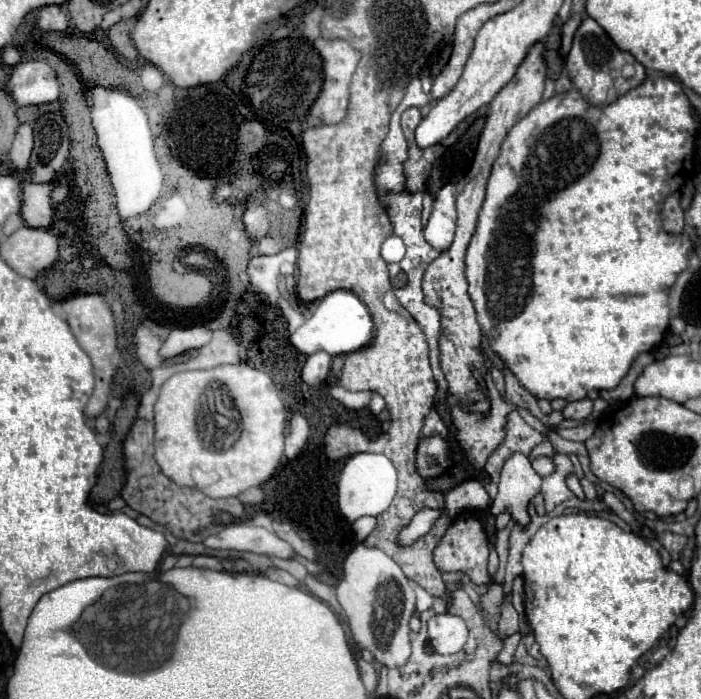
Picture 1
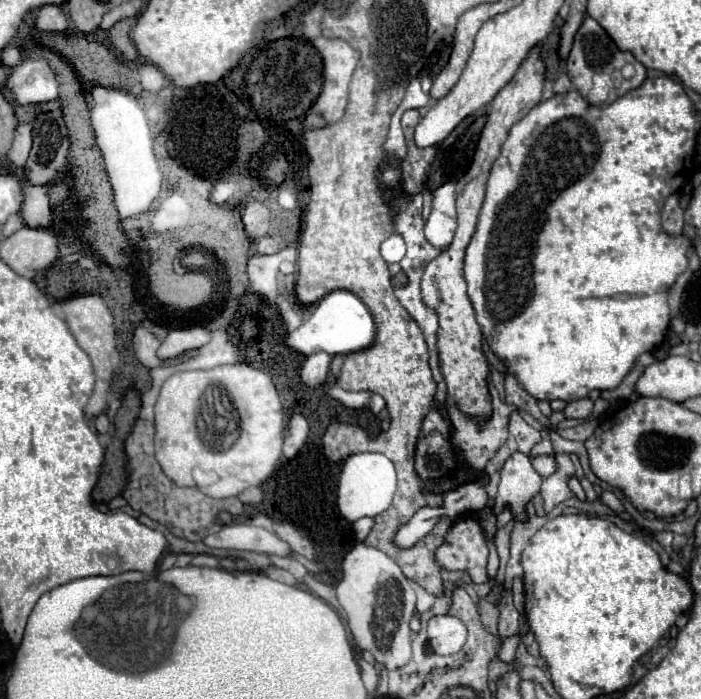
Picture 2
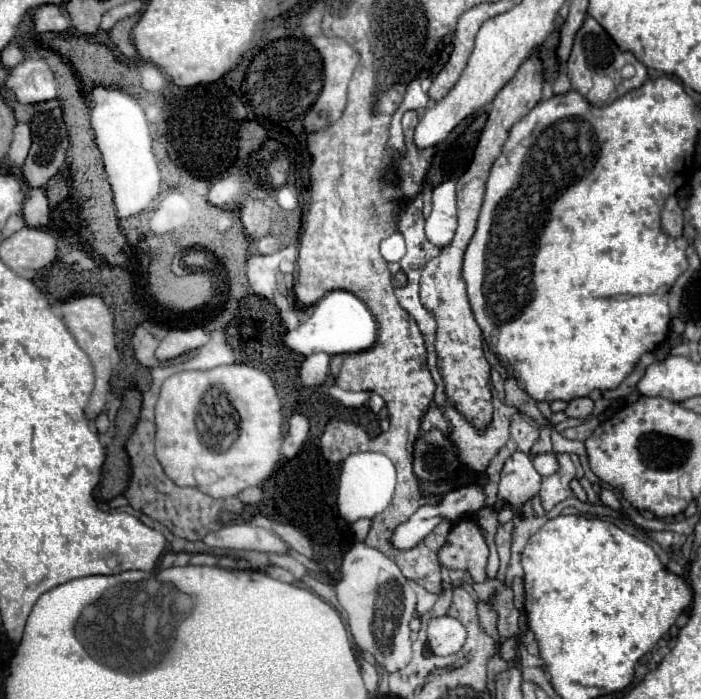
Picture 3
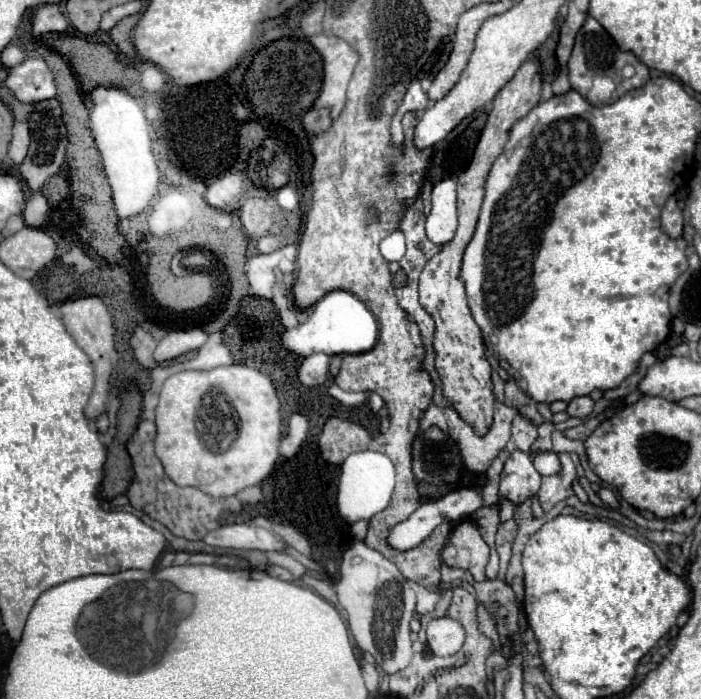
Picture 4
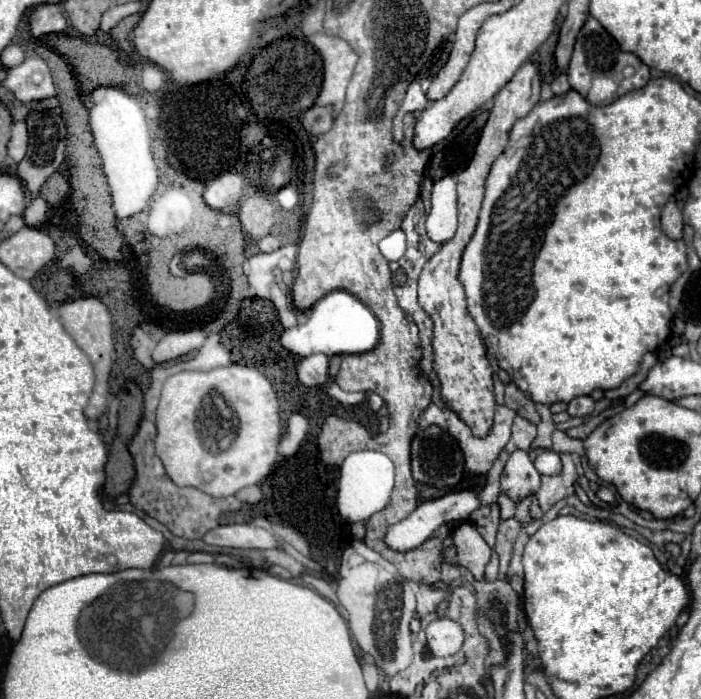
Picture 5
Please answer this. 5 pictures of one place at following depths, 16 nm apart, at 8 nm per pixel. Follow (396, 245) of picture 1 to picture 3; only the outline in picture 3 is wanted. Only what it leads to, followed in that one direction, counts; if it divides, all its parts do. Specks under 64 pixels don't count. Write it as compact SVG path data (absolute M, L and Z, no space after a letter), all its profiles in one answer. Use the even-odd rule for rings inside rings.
M400 232L390 234L388 238L382 240L380 252L384 254L384 260L386 260L386 262L400 262L402 256L404 256L404 252L406 252L404 236L400 236Z

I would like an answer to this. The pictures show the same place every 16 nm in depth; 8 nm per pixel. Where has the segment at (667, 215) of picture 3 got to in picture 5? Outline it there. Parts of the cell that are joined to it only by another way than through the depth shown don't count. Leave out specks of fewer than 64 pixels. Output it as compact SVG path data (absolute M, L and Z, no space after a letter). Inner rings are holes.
M670 198L662 208L662 230L672 240L682 238L682 212L678 210L674 198Z

